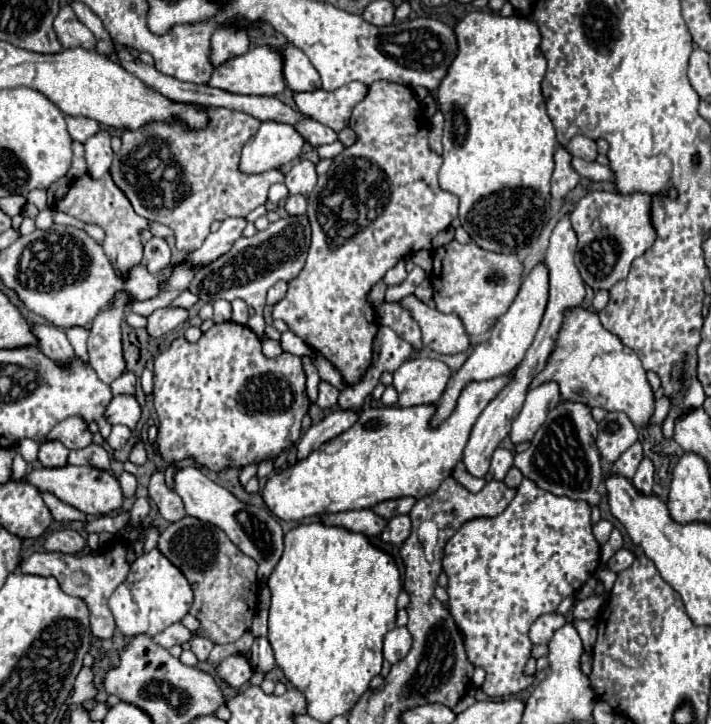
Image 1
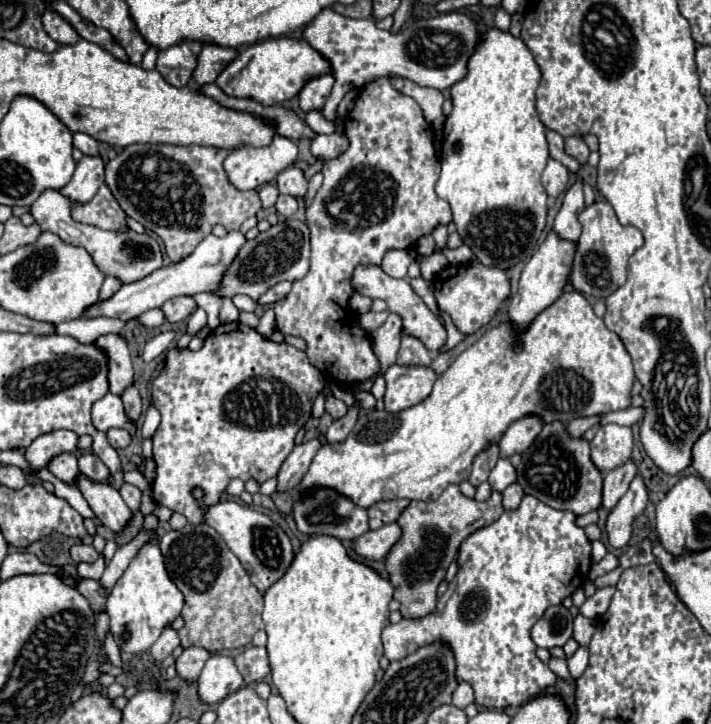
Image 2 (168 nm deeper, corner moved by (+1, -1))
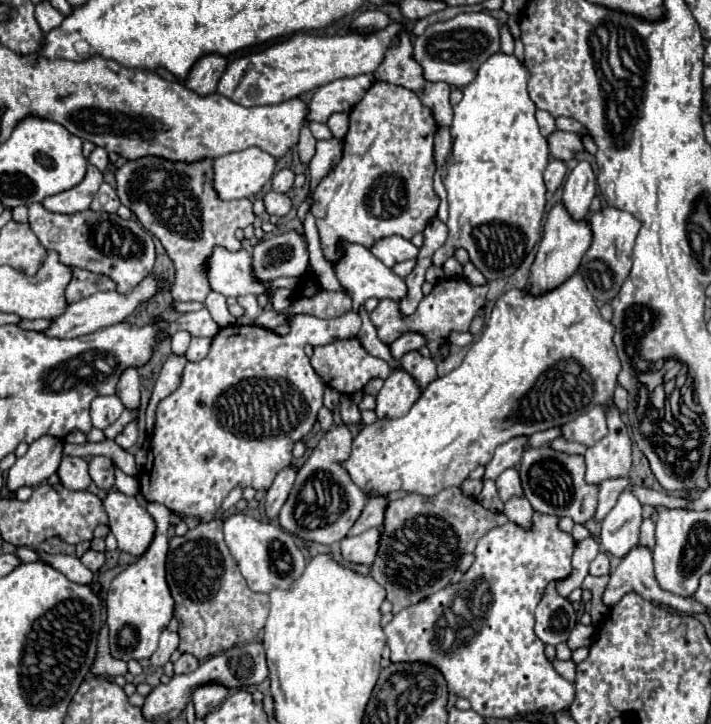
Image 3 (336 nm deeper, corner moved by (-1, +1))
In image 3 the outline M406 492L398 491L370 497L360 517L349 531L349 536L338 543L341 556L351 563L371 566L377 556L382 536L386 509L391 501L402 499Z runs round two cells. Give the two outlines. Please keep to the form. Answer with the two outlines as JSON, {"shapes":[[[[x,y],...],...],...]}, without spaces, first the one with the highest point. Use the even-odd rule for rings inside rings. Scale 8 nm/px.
{"shapes":[[[[398,491],[388,493],[388,495],[370,497],[364,507],[364,510],[360,514],[360,517],[358,517],[354,526],[351,527],[349,536],[365,533],[365,531],[372,528],[383,528],[386,509],[389,508],[389,503],[391,501],[402,499],[405,495],[407,495],[406,492]]],[[[383,528],[368,529],[365,533],[346,536],[338,543],[341,556],[351,563],[371,566],[377,556]]]]}

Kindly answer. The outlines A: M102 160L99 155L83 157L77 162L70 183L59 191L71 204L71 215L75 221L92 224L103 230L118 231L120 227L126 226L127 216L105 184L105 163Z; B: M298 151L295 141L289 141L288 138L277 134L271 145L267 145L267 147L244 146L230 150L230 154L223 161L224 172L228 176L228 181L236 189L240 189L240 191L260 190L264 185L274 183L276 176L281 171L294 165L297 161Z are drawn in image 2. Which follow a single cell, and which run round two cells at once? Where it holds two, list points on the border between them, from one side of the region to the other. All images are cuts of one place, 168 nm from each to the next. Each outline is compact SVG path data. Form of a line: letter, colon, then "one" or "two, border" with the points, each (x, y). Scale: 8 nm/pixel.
A: two, border (104, 184), (97, 189), (87, 202), (71, 204)
B: one

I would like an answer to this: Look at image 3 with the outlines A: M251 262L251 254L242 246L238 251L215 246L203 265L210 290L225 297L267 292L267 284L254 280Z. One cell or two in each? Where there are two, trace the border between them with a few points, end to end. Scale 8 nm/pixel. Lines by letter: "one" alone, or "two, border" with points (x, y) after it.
A: one

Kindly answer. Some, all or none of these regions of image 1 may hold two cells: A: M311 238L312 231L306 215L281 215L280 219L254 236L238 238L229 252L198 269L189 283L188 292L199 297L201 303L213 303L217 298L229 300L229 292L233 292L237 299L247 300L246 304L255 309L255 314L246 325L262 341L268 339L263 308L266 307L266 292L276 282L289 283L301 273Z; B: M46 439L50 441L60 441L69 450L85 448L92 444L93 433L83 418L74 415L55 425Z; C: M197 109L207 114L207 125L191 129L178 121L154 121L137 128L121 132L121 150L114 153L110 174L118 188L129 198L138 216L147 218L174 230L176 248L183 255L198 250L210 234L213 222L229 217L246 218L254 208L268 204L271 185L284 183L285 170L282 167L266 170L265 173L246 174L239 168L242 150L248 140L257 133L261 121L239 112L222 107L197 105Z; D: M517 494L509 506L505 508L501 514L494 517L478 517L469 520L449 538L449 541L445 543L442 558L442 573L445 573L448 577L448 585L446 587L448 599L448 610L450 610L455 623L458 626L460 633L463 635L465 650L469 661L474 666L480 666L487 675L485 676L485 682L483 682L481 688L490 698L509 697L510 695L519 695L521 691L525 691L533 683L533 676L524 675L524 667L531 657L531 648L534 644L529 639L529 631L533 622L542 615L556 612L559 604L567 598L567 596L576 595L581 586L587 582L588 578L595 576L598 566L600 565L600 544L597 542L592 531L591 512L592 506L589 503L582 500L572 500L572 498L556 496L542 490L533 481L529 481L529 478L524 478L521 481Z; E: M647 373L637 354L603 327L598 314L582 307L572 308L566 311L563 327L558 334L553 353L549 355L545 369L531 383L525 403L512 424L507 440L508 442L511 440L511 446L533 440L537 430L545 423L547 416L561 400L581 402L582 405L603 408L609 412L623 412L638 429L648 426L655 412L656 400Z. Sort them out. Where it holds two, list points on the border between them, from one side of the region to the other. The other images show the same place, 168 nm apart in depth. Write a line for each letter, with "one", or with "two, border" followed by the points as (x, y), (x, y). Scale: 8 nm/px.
A: one
B: one
C: one
D: one
E: two, border (530, 389), (543, 381), (554, 380), (557, 383), (561, 399)

